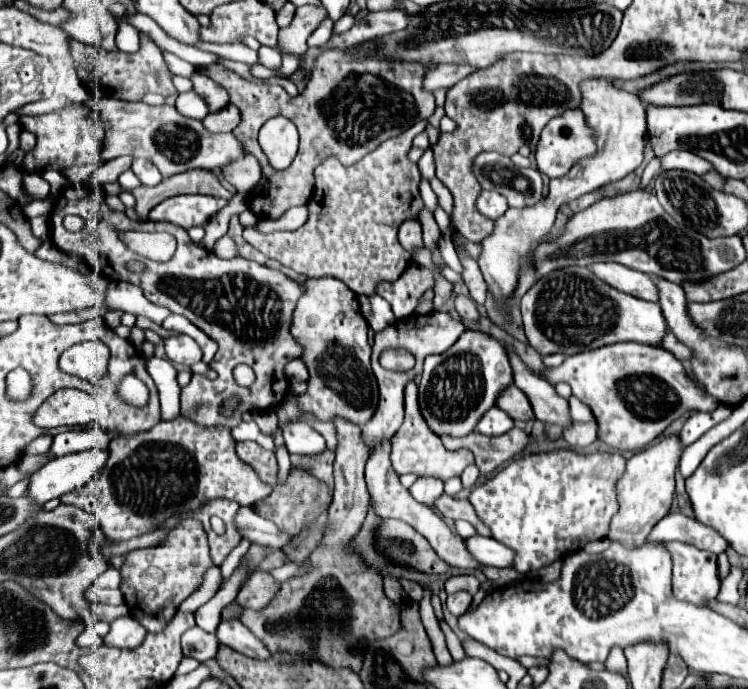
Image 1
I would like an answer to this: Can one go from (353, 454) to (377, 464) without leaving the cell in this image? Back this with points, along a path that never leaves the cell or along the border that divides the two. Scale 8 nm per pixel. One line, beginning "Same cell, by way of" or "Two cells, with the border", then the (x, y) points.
Two cells, with the border (371, 450), (369, 459), (367, 460), (365, 466), (365, 480), (368, 486), (371, 502)

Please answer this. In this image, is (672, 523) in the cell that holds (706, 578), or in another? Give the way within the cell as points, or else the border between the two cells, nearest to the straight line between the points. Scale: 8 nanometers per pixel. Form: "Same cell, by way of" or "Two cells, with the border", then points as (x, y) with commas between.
Two cells, with the border (666, 543), (672, 541), (686, 542), (687, 544), (700, 548), (701, 550), (713, 552), (713, 554), (718, 555)

